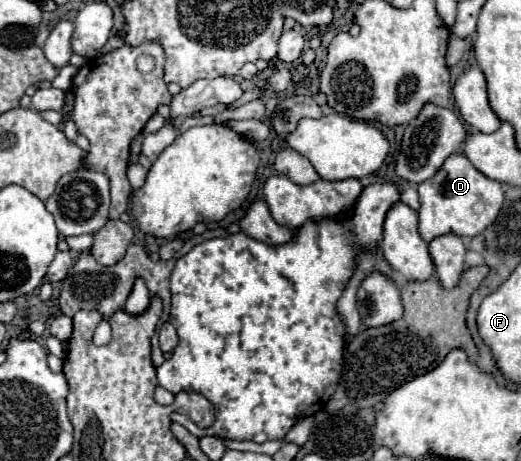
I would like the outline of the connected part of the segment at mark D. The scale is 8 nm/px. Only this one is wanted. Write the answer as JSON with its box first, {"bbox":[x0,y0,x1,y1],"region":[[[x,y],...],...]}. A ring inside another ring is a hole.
{"bbox":[419,153,503,241],"region":[[[455,153],[451,155],[443,167],[427,181],[419,183],[419,235],[423,241],[431,241],[439,235],[459,235],[459,237],[475,237],[483,229],[487,229],[501,211],[503,205],[503,185],[479,173],[471,161]]]}

